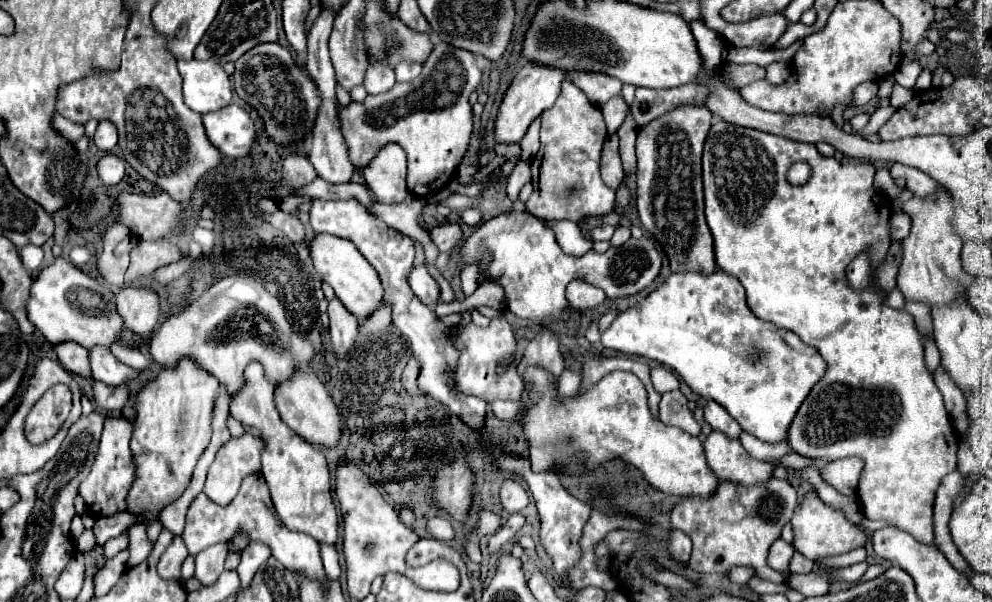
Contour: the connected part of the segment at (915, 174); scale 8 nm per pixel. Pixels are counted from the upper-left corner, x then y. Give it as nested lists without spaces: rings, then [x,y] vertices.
[[[894,163],[894,165],[890,167],[890,175],[894,175],[894,171],[898,171],[898,175],[908,181],[906,187],[908,187],[916,197],[920,197],[920,199],[934,197],[936,191],[938,191],[938,187],[940,187],[932,177],[928,177],[926,173],[922,173],[922,171],[918,171],[918,169],[912,169],[912,167],[896,165],[896,163]]]

